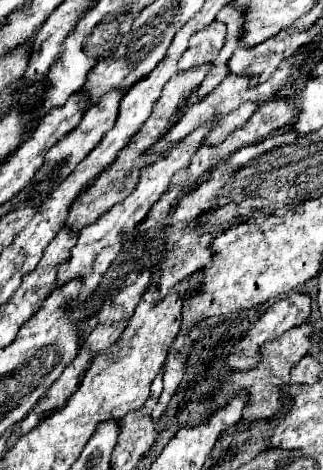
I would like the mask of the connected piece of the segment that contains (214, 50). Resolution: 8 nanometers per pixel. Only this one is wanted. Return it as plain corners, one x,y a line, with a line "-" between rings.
213,21
203,31
195,33
189,39
189,47
179,61
179,69
189,69
195,65
211,63
219,55
221,47
225,43
225,33
227,33
227,29
219,21

